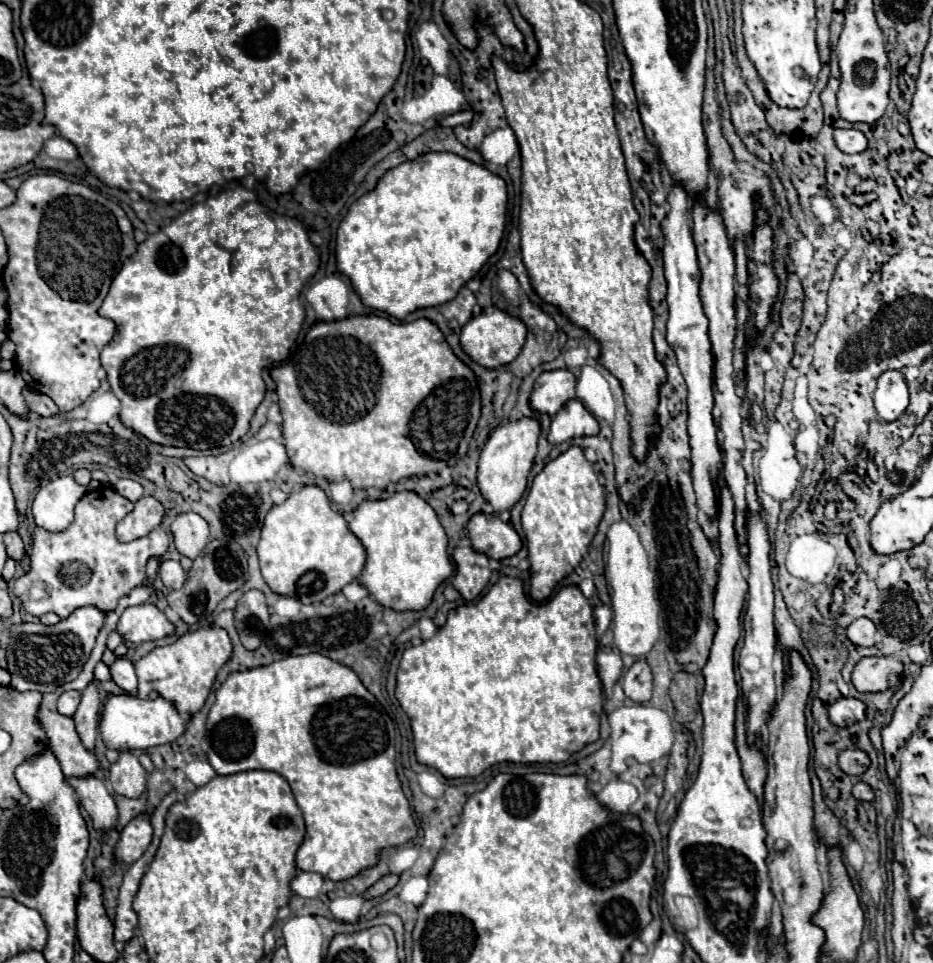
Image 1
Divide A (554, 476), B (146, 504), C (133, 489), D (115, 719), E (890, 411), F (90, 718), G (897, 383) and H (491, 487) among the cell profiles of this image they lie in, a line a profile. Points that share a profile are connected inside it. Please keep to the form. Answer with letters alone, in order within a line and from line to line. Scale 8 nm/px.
A
B
C
D
E G
F
H

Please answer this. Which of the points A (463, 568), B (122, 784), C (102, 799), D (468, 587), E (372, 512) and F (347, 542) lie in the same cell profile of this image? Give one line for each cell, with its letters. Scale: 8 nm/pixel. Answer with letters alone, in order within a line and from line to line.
A D
B
C
E
F

